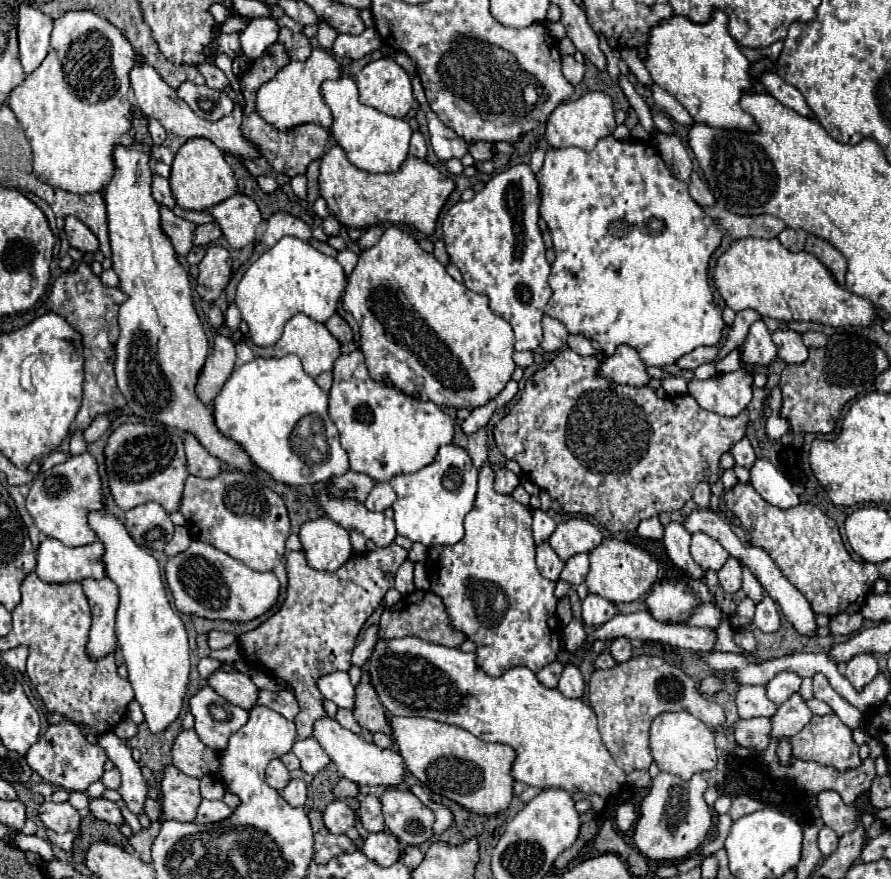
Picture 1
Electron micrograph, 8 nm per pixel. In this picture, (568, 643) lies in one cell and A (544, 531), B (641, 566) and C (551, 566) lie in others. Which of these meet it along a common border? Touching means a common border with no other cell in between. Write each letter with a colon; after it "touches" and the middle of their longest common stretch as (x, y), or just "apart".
A: apart
B: apart
C: apart

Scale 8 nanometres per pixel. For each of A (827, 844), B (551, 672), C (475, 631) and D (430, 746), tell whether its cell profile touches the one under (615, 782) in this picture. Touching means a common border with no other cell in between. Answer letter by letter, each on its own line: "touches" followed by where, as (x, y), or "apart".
A: apart
B: touches (543, 684)
C: touches (504, 672)
D: touches (469, 732)

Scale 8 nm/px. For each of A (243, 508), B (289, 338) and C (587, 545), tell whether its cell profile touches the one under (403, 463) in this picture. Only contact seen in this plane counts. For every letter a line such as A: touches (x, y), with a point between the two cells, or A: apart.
A: apart
B: touches (333, 362)
C: apart

